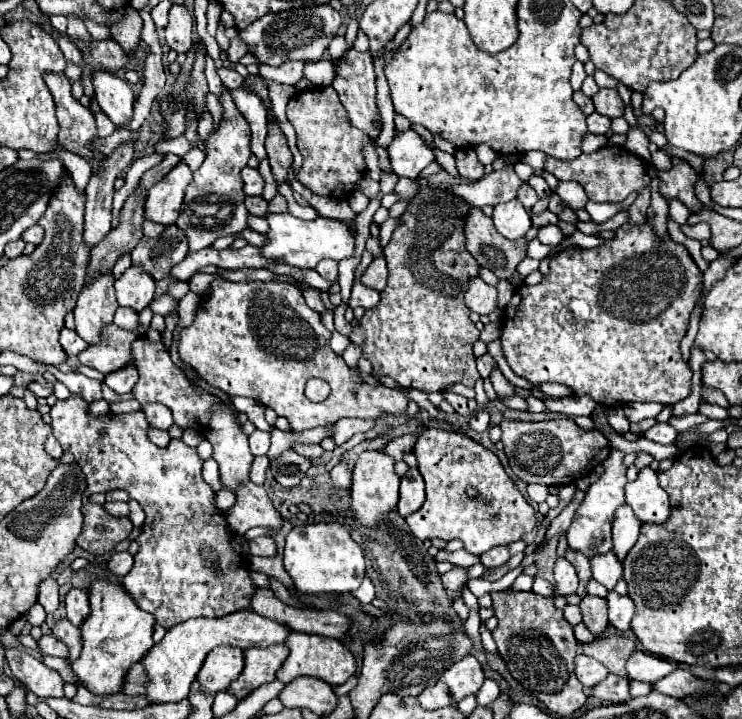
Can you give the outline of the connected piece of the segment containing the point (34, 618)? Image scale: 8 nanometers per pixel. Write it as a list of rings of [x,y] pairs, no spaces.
[[[34,604],[34,606],[28,610],[26,620],[28,620],[32,626],[40,626],[40,624],[46,620],[46,612],[44,612],[42,604]]]

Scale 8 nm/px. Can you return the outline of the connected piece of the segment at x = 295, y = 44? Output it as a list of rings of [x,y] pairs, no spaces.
[[[322,4],[322,6],[286,10],[278,14],[266,14],[256,22],[252,22],[246,30],[238,30],[238,34],[248,44],[250,54],[256,54],[262,64],[280,66],[286,60],[302,60],[302,62],[322,60],[328,44],[338,34],[340,24],[342,24],[340,14],[330,4]]]

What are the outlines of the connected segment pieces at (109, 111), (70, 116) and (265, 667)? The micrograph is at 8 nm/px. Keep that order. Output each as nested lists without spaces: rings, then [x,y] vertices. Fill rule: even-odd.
[[[94,70],[92,86],[96,92],[98,106],[114,124],[124,124],[132,118],[134,94],[122,78],[118,78],[110,72]]]
[[[64,72],[44,74],[44,82],[50,88],[56,102],[56,116],[60,122],[58,142],[66,150],[74,150],[74,154],[90,158],[92,168],[96,172],[104,154],[88,148],[88,144],[98,136],[92,110],[84,108],[80,100],[72,96],[72,82],[68,82]]]
[[[286,644],[244,650],[244,670],[238,676],[238,680],[230,684],[228,692],[238,698],[244,698],[260,684],[272,682],[276,678],[276,670],[282,666],[288,652],[290,650],[286,650]]]

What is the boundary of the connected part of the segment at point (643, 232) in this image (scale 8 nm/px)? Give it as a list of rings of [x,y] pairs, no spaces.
[[[624,224],[616,230],[616,238],[610,240],[604,246],[598,246],[594,250],[562,250],[558,256],[550,260],[550,272],[542,278],[540,284],[536,286],[518,286],[512,300],[504,308],[504,324],[502,324],[502,352],[514,370],[514,374],[526,378],[532,384],[546,384],[546,382],[558,382],[574,390],[576,396],[588,394],[592,400],[596,400],[602,406],[622,406],[630,402],[660,402],[660,404],[676,404],[684,400],[690,394],[690,380],[692,380],[692,370],[688,362],[682,358],[680,352],[680,342],[686,336],[688,330],[688,316],[694,308],[694,302],[700,294],[702,286],[702,272],[690,258],[688,250],[682,244],[676,244],[674,240],[660,240],[650,224],[644,226],[634,226],[634,224]]]

